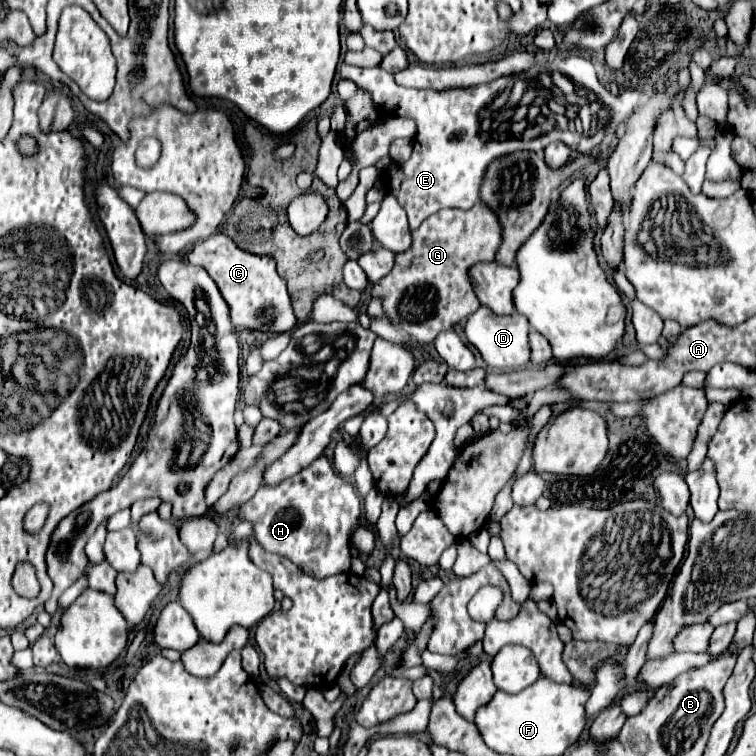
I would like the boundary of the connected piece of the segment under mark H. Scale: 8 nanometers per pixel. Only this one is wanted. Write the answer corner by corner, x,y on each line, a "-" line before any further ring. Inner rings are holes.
321,454
295,478
283,480
279,486
261,486
249,502
239,506
237,518
253,526
263,550
291,560
315,578
327,578
349,572
351,536
361,526
361,500
357,490

